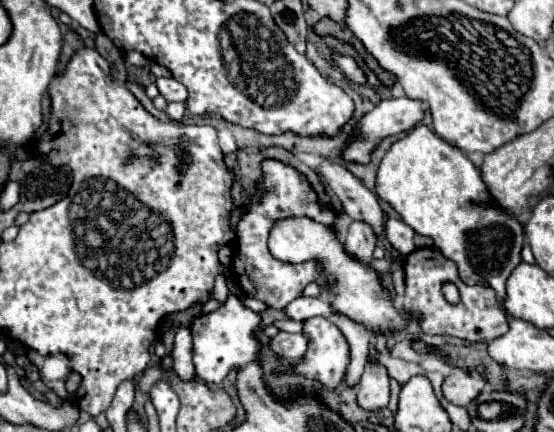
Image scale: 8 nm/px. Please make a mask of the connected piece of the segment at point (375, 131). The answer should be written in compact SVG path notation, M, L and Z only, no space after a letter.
M400 97L400 99L386 99L380 101L372 111L368 111L366 115L362 115L362 119L358 121L358 125L352 131L352 139L348 141L348 145L342 151L342 159L350 161L350 163L370 163L370 157L374 153L374 149L380 145L380 141L384 137L390 137L394 133L406 133L410 131L424 115L424 107L420 101L408 99L408 97Z

